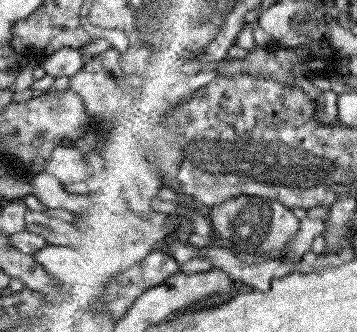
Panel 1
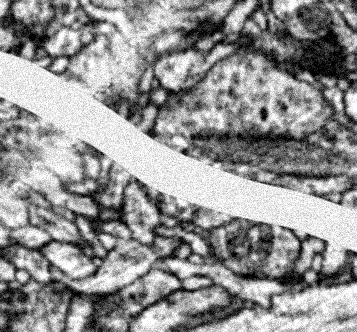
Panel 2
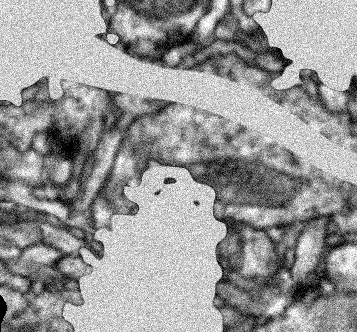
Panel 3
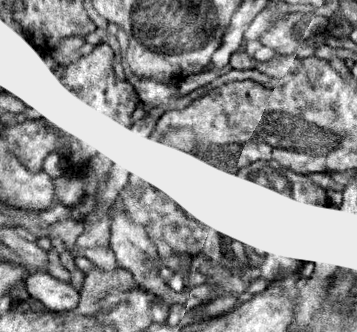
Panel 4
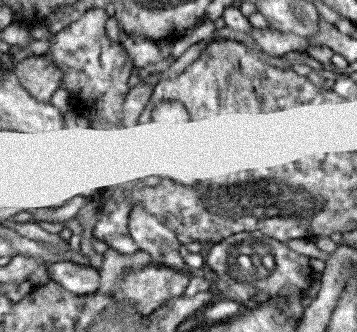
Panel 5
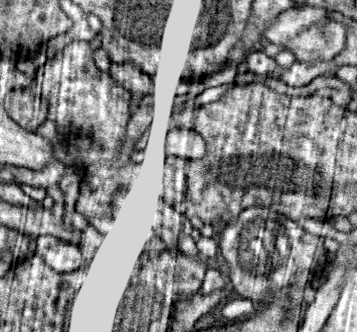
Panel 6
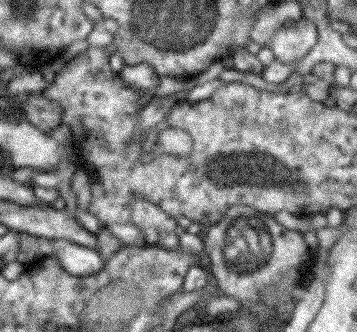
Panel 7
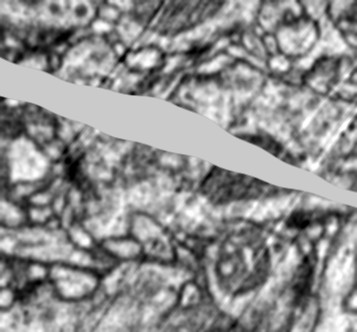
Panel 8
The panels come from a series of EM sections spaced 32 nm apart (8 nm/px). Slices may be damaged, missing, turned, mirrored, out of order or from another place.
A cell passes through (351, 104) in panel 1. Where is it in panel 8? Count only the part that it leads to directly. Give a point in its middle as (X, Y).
(346, 89)

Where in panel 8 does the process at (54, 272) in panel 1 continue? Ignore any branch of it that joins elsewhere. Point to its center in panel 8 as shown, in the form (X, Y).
(76, 285)

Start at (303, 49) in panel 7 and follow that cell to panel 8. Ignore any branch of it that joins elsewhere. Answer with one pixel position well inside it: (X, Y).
(294, 40)

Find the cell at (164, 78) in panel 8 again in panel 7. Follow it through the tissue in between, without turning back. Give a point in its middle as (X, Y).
(154, 113)

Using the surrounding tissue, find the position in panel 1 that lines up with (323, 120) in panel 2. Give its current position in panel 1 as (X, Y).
(315, 123)

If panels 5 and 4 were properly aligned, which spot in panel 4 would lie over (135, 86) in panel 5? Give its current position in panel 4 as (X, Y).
(141, 117)

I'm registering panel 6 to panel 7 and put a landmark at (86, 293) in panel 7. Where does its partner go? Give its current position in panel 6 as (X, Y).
(69, 290)

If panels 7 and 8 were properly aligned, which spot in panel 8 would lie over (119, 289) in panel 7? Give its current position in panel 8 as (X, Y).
(114, 306)

